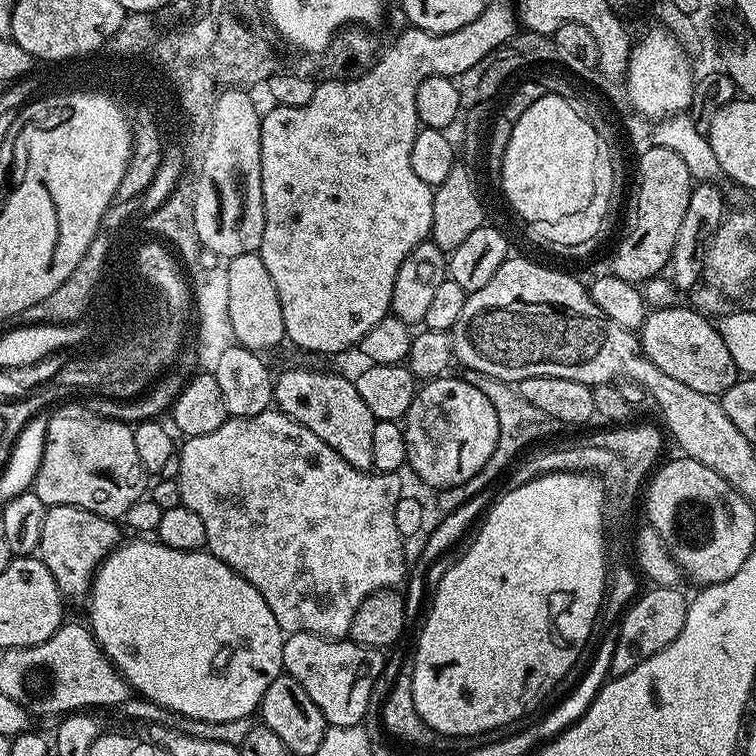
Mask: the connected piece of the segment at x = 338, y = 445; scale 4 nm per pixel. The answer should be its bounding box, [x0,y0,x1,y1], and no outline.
[274,368,376,470]

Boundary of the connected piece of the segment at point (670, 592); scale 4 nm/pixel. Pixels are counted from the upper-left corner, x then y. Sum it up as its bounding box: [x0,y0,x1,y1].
[610,587,689,676]

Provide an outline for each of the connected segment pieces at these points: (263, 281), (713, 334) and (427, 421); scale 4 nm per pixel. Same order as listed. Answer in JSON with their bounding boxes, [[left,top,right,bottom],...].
[[226,252,285,353],[638,306,738,397],[402,374,498,490]]

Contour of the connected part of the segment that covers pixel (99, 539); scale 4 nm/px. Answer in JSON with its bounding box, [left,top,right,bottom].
[38,505,121,597]

